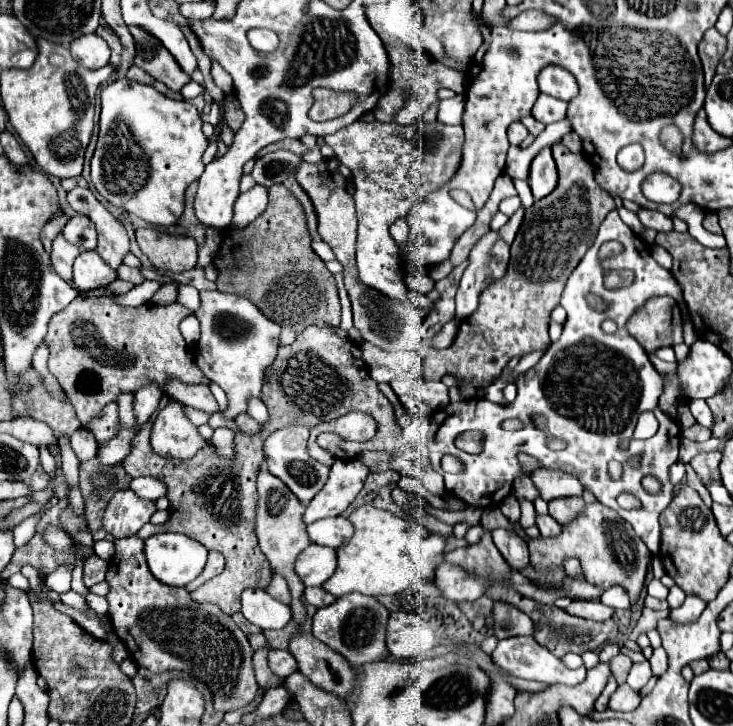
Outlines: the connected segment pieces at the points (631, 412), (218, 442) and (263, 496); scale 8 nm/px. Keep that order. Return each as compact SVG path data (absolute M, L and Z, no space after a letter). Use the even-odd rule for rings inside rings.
M610 211L610 215L600 225L596 241L582 257L582 263L572 271L566 289L562 293L560 305L568 309L568 319L564 323L562 335L556 343L550 345L550 349L536 363L536 367L516 377L518 397L514 399L514 403L500 407L484 398L473 397L460 403L450 403L448 407L432 415L432 431L428 441L430 461L432 469L444 477L446 491L460 497L468 505L480 509L500 503L512 491L514 479L522 475L520 463L516 461L516 455L522 451L534 455L546 469L562 469L566 473L576 475L580 483L588 487L602 505L614 509L624 521L628 521L634 527L636 535L656 555L660 547L658 515L670 505L674 497L674 485L670 483L670 465L678 461L680 427L674 419L670 419L664 411L660 411L658 397L662 395L664 379L650 363L644 347L628 333L626 321L640 305L646 303L646 299L658 295L668 295L678 303L682 303L682 291L676 279L672 279L672 273L662 269L652 259L650 247L628 225L622 223L616 211ZM610 239L620 241L624 245L624 251L610 259L598 259L600 245ZM620 269L634 271L634 283L624 289L608 289L604 285L604 275L608 271ZM588 293L596 293L602 299L608 299L610 303L608 311L596 313L592 307L588 307L586 303ZM604 319L614 319L618 331L612 335L604 333L600 327ZM644 411L652 411L660 423L658 433L648 441L640 441L634 437L638 415ZM536 413L546 415L548 433L552 433L556 439L566 441L568 443L566 449L552 451L546 445L548 437L542 431L538 431L532 423L532 415ZM506 419L520 419L524 421L524 427L520 431L502 431L500 425ZM468 429L484 431L484 449L478 455L460 453L460 449L456 449L454 445L454 439ZM622 437L630 441L626 451L618 449L618 441ZM446 453L462 459L464 463L462 475L448 475L440 469L440 459ZM634 457L640 459L640 467L632 465ZM610 459L620 461L624 467L624 473L618 481L612 481L608 475L606 465ZM646 475L654 475L656 479L660 479L662 491L658 495L650 497L650 493L644 491L640 481ZM620 493L634 495L636 499L640 499L642 507L640 509L616 507L616 497Z
M218 427L212 435L212 443L218 449L218 455L230 457L232 455L232 439L234 439L234 431L228 427Z
M260 471L258 475L258 511L256 511L256 535L260 541L260 549L266 555L270 567L274 573L282 575L288 581L290 593L294 601L300 601L304 583L298 579L294 571L294 561L300 551L304 551L310 545L310 537L306 533L306 523L302 519L306 505L296 499L296 495L276 477L270 475L270 471Z

